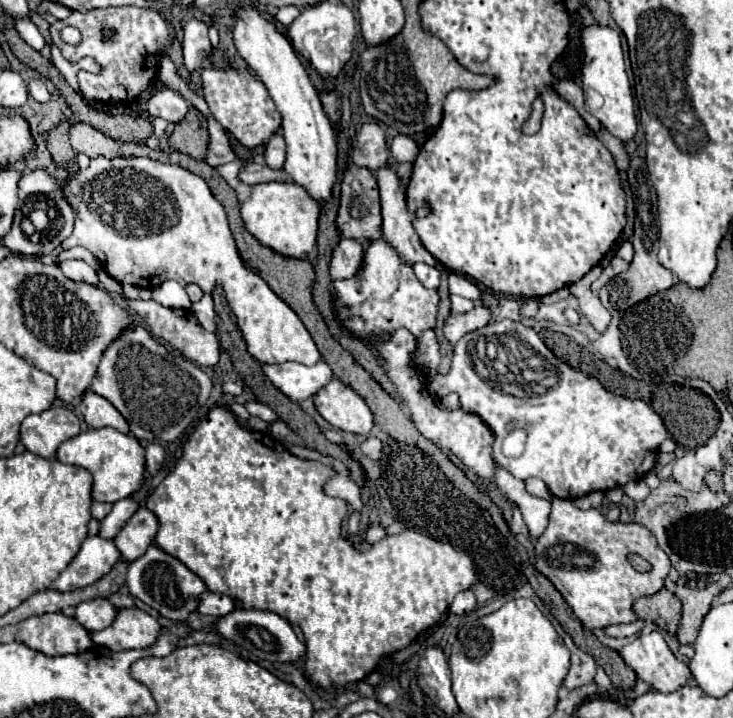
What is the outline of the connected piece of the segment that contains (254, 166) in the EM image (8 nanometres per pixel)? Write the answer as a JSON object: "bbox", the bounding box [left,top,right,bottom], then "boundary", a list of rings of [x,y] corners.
{"bbox":[240,162,288,184],"boundary":[[[252,162],[248,164],[242,174],[240,174],[242,182],[244,184],[262,184],[262,182],[272,182],[272,180],[288,180],[286,172],[282,172],[282,168],[266,168],[264,164],[258,164],[258,162]]]}

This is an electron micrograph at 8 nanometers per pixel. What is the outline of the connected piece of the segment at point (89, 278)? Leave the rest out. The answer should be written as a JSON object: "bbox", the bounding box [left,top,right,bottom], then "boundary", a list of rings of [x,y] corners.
{"bbox":[60,260,98,286],"boundary":[[[66,260],[60,264],[60,270],[64,272],[64,276],[68,276],[74,282],[88,282],[98,286],[98,274],[94,272],[92,266],[88,266],[82,260]]]}

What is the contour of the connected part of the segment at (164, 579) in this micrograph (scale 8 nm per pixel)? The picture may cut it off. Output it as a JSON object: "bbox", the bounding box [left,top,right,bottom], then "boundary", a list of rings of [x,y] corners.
{"bbox":[126,544,206,620],"boundary":[[[154,544],[138,560],[130,562],[130,568],[126,572],[126,584],[134,598],[158,610],[170,620],[186,620],[190,612],[196,612],[198,596],[206,590],[206,584],[192,570],[188,570],[178,558],[166,554]]]}

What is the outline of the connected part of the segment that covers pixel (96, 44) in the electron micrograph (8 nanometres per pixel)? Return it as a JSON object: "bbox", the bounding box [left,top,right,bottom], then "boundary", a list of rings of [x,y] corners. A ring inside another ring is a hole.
{"bbox":[50,6,170,104],"boundary":[[[108,6],[90,12],[72,12],[66,20],[56,20],[50,26],[50,36],[68,62],[78,62],[84,56],[96,58],[96,62],[102,66],[102,72],[90,74],[80,70],[78,72],[80,94],[110,104],[130,104],[142,92],[150,90],[152,78],[158,72],[158,60],[162,58],[162,52],[170,44],[170,30],[166,20],[154,10],[136,8],[136,6],[122,6],[122,8]],[[66,24],[76,26],[82,32],[82,42],[78,46],[70,46],[60,38],[60,30]],[[102,28],[112,28],[116,36],[112,40],[104,40]]]}

